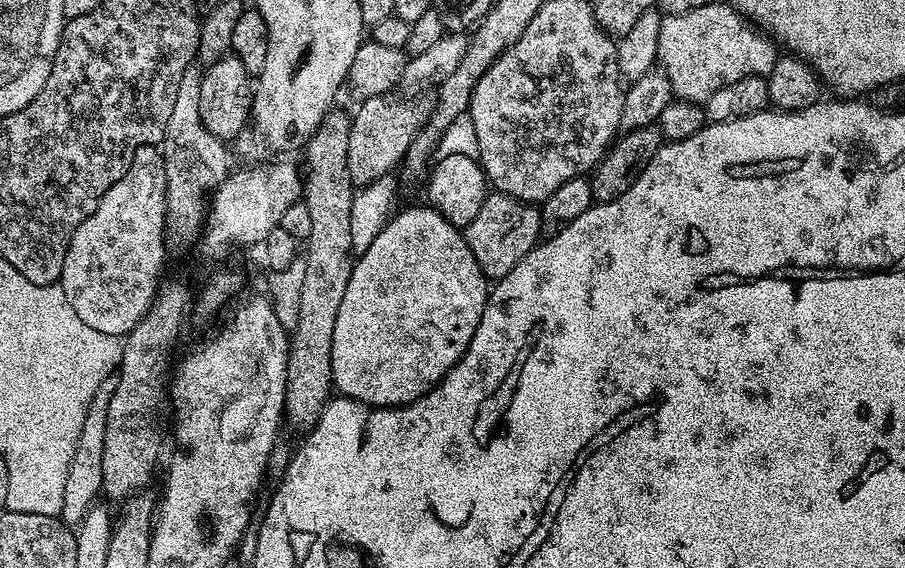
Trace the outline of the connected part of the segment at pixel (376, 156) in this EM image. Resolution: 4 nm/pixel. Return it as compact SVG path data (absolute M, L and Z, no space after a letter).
M395 95L369 96L361 99L360 109L356 116L351 117L350 147L346 149L346 166L353 185L363 186L374 182L380 176L389 175L392 167L403 161L405 154L410 150L410 142L424 123L428 120L430 111L426 103L419 104L416 100L395 100Z

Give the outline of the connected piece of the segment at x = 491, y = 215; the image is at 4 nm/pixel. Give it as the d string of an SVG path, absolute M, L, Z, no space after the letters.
M495 190L489 191L488 196L482 202L482 210L478 210L478 215L474 222L470 222L468 227L463 229L466 242L470 246L470 254L478 258L478 266L488 277L489 281L495 282L501 280L532 248L535 248L542 236L542 221L540 218L540 208L535 204L523 204L520 200L515 200L513 196L508 196L505 192Z

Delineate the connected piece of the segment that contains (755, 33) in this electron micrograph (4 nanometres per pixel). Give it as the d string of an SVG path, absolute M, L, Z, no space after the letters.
M714 2L686 14L664 16L658 30L656 59L670 82L673 97L707 102L722 86L730 86L738 78L768 77L778 59L778 45L731 3Z

